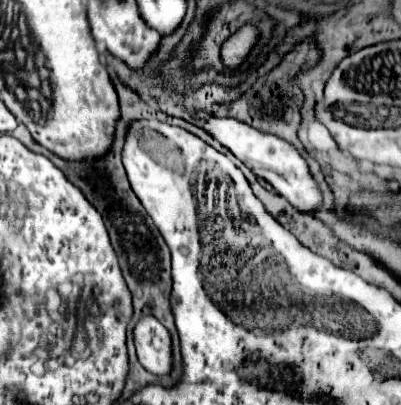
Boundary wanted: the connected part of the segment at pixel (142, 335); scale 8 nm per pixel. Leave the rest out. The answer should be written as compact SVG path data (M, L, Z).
M142 315L134 327L134 343L144 369L156 375L170 371L172 341L168 329L160 321L152 319L150 315Z

